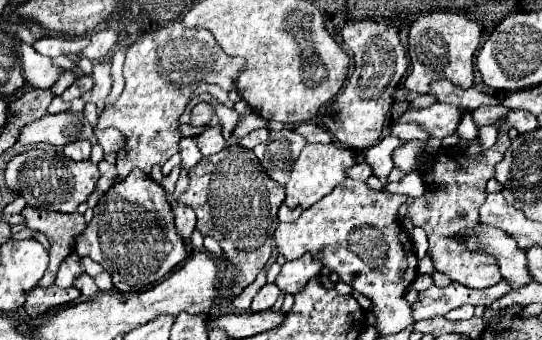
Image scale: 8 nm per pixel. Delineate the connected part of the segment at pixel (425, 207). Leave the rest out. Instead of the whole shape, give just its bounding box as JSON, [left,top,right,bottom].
[408,131,512,289]

